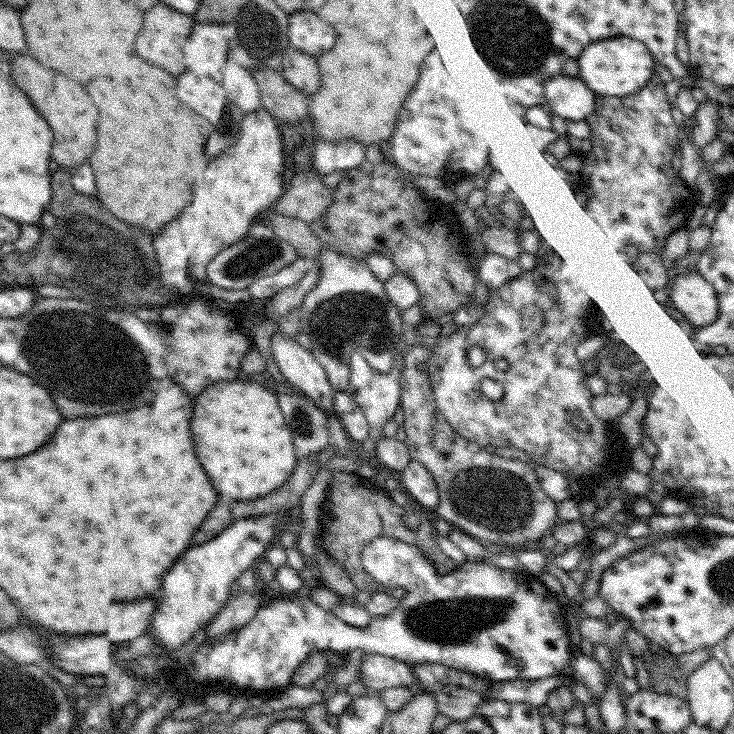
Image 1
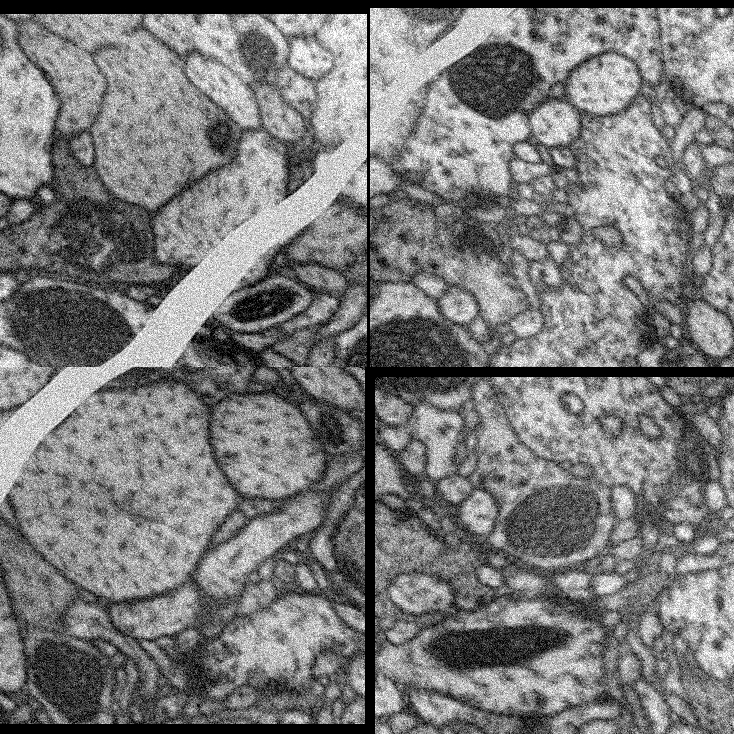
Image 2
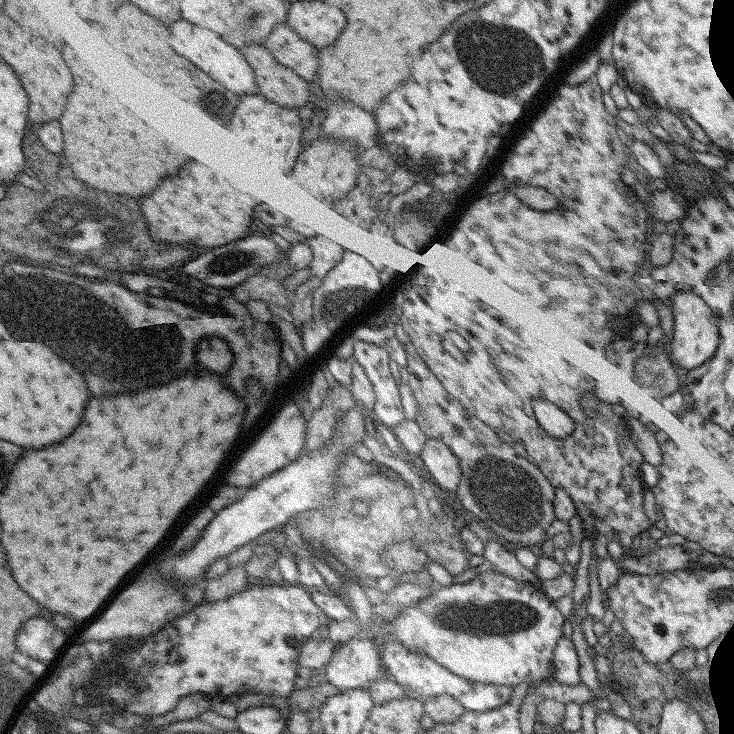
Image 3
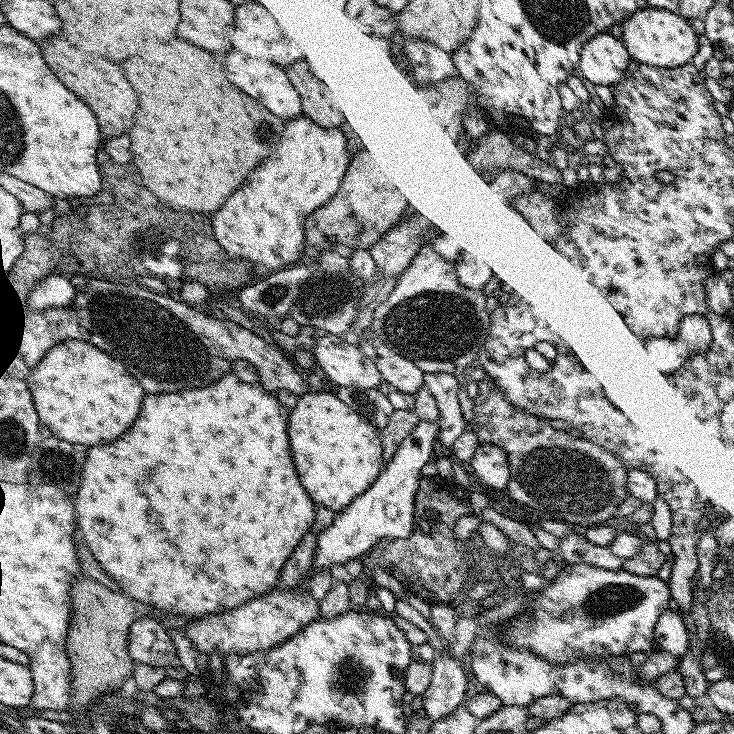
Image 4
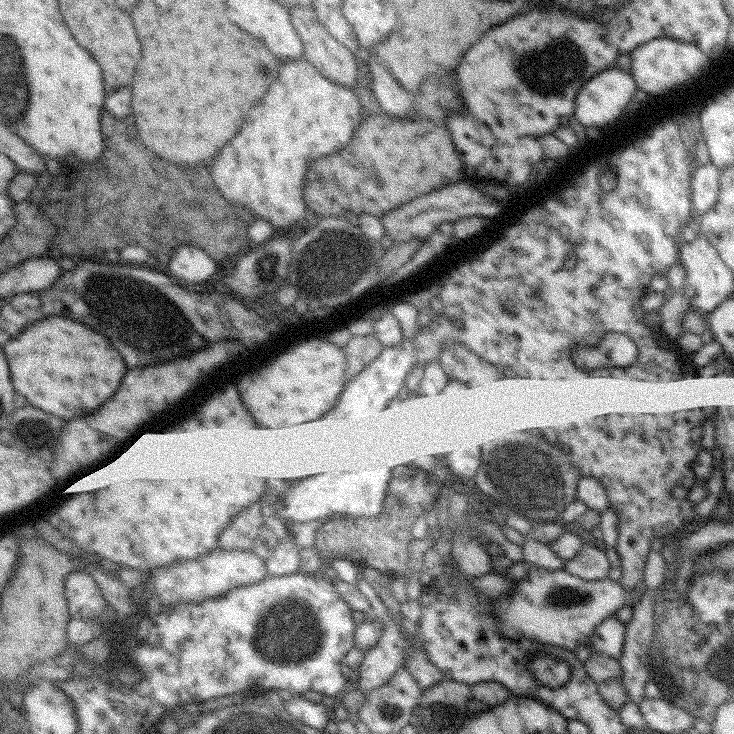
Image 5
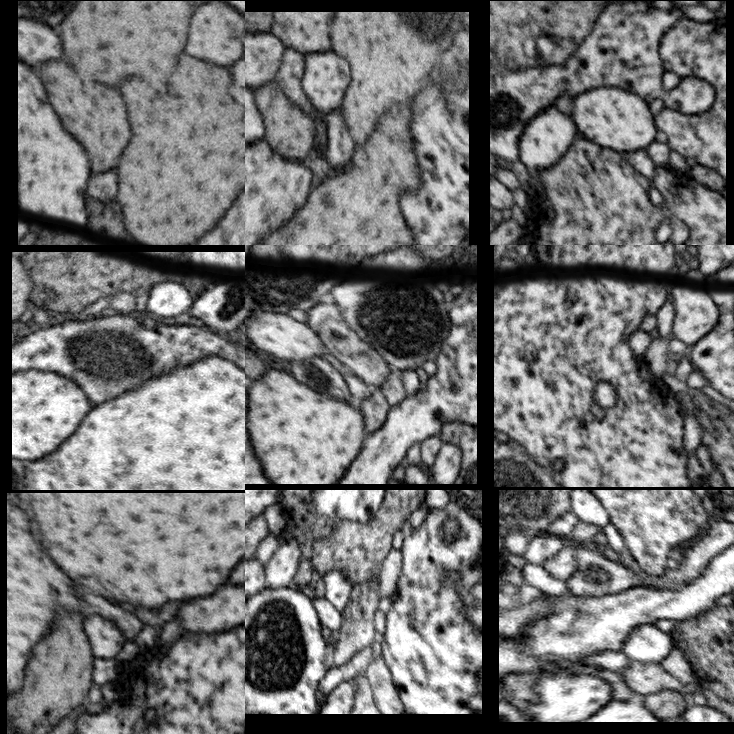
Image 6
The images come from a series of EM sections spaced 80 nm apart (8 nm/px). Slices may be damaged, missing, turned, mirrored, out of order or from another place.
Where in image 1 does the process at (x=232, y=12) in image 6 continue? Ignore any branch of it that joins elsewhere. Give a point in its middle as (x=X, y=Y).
(x=162, y=43)

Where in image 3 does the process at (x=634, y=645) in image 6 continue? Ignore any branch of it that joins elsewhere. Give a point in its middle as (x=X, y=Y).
(x=567, y=671)

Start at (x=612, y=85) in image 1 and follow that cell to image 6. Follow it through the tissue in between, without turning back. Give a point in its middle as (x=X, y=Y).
(x=616, y=119)

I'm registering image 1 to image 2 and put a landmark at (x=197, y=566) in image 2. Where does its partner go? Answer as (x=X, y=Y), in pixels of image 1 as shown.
(x=173, y=569)

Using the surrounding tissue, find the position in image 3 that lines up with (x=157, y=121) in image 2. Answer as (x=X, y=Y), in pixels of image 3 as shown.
(x=128, y=119)

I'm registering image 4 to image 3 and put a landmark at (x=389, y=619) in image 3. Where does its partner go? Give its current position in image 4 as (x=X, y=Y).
(x=476, y=634)

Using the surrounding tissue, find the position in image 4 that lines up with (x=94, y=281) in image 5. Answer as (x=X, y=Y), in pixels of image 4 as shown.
(x=104, y=302)

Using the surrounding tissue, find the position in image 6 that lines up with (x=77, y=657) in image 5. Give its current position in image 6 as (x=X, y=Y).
(x=102, y=699)

